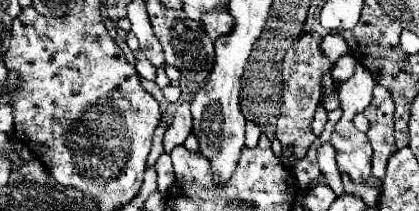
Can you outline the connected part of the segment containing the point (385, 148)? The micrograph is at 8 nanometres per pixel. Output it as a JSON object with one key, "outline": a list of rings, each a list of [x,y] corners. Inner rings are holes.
{"outline":[[[380,87],[374,91],[372,103],[366,107],[364,115],[370,121],[368,129],[368,139],[374,147],[374,157],[372,157],[372,177],[382,181],[388,157],[394,153],[394,103],[392,97],[386,89],[382,89],[380,95],[376,95]]]}

